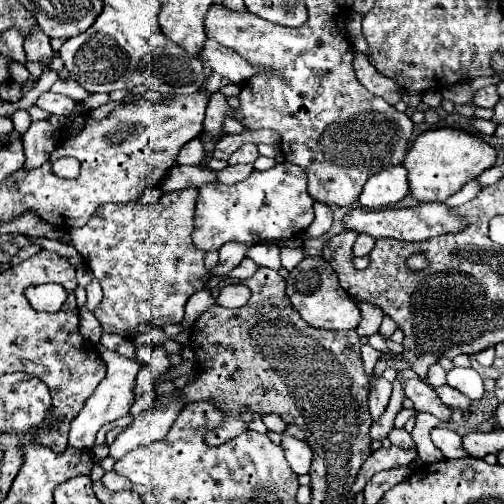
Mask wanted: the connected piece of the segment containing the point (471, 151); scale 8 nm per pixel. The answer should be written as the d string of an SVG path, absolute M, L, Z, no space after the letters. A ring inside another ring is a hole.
M438 127L428 129L416 137L414 145L406 153L404 167L408 169L410 195L418 201L446 201L450 195L460 191L468 181L476 179L482 171L496 163L496 149L484 139L456 129L456 127Z

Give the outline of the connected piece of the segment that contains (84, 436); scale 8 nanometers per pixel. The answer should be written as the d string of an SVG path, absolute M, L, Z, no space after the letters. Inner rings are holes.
M96 345L102 361L106 363L106 377L102 379L102 383L96 387L96 391L92 393L92 397L84 403L84 407L80 409L80 413L76 415L76 419L72 421L72 429L70 429L70 441L68 445L74 449L88 449L94 445L96 433L104 423L110 423L114 419L120 419L124 415L128 415L130 405L134 403L134 387L136 387L136 375L144 369L144 363L138 359L128 359L122 357L116 351L106 349L104 345Z

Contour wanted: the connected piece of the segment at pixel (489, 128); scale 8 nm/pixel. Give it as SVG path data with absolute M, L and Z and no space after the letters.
M475 118L472 125L477 133L488 136L494 135L497 127L497 124L495 122L491 120L483 120L479 118Z

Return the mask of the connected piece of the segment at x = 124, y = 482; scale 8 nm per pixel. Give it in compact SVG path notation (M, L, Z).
M108 471L108 473L102 477L102 481L104 481L104 483L106 483L106 487L108 487L108 489L112 489L112 491L132 489L132 481L130 481L130 479L126 479L126 477L120 477L116 471Z

